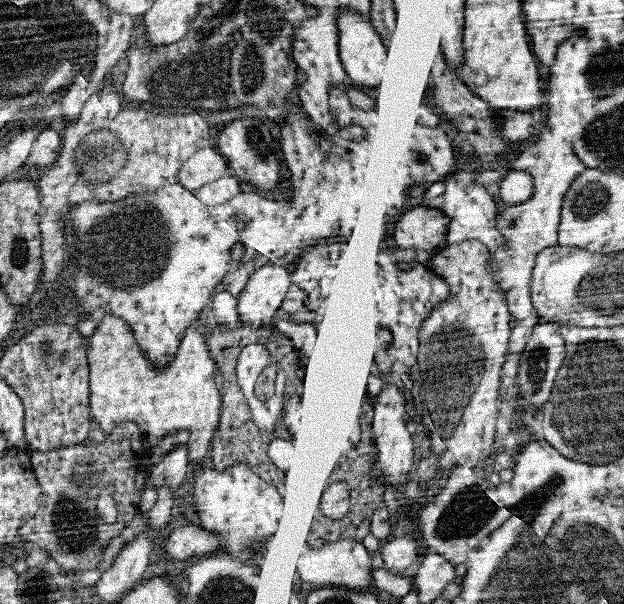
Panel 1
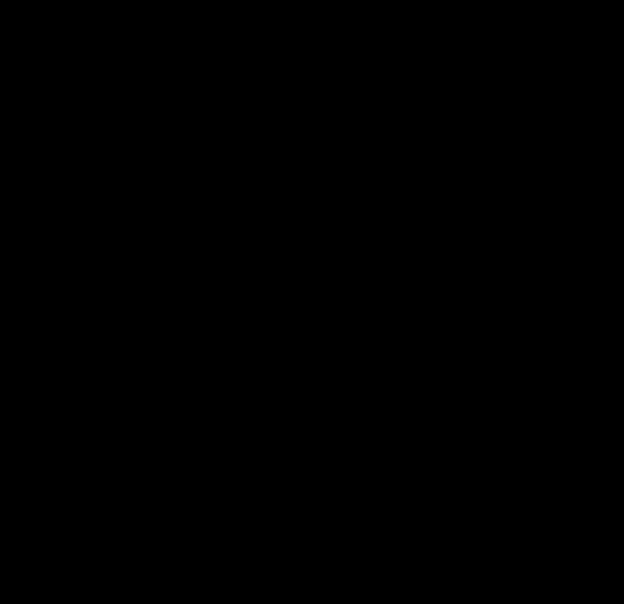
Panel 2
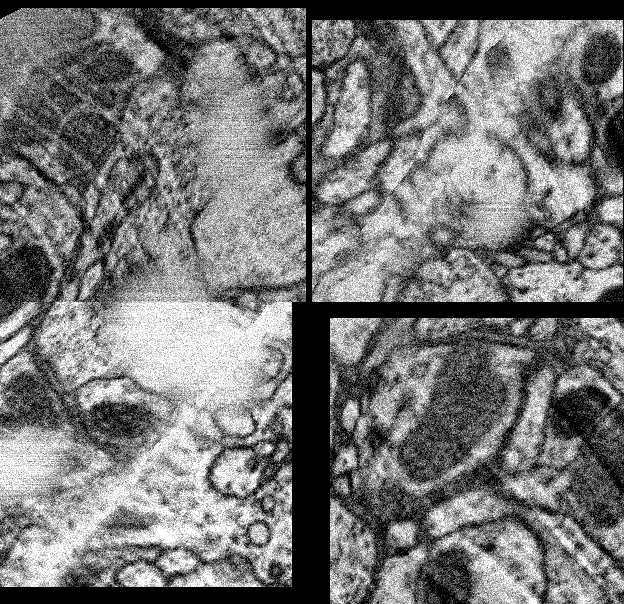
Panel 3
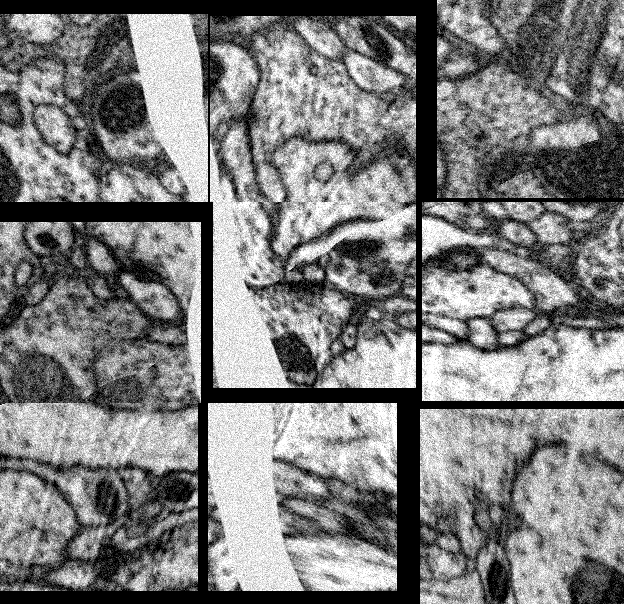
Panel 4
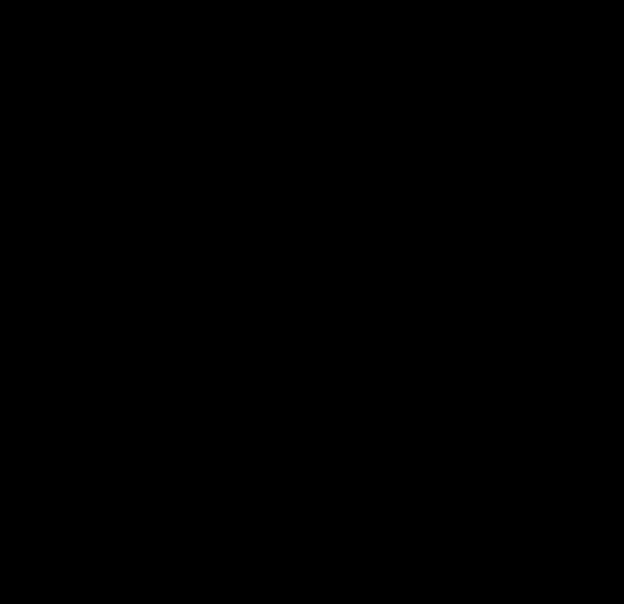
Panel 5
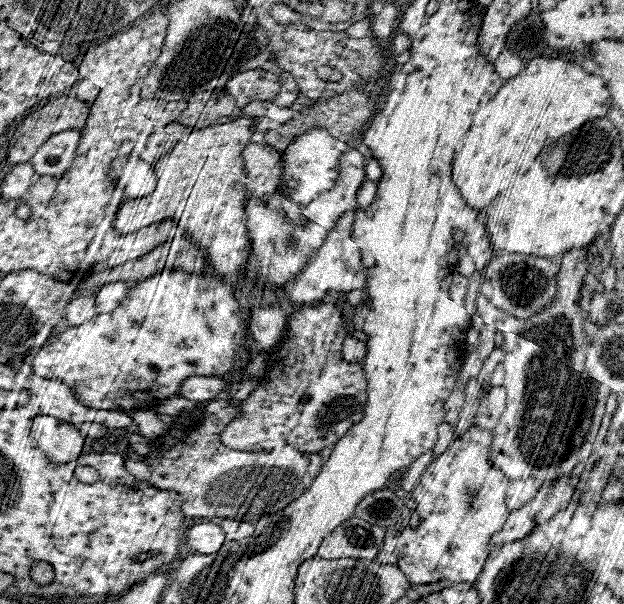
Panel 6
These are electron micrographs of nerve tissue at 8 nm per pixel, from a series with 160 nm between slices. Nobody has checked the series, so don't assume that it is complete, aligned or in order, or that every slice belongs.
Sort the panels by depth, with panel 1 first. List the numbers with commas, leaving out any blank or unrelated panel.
1, 3, 6, 4

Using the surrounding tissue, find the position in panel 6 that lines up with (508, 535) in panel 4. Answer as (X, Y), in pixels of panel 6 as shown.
(475, 249)

